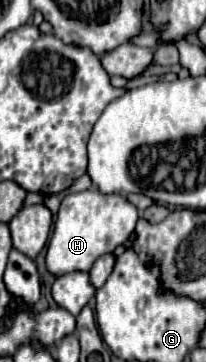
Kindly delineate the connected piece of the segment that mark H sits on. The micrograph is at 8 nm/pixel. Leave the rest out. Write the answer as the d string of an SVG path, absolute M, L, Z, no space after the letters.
M94 186L84 192L66 194L54 220L52 240L48 242L46 266L50 274L60 276L76 270L88 272L96 258L114 252L114 248L128 238L128 234L136 228L136 222L136 206L128 202L128 198L122 194L102 194Z

